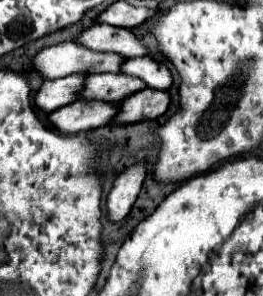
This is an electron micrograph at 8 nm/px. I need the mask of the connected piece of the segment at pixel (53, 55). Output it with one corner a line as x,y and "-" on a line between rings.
78,43
46,47
34,59
34,67
44,79
58,79
72,73
116,73
120,71
120,63
124,63
122,55
88,51
88,47
80,47

